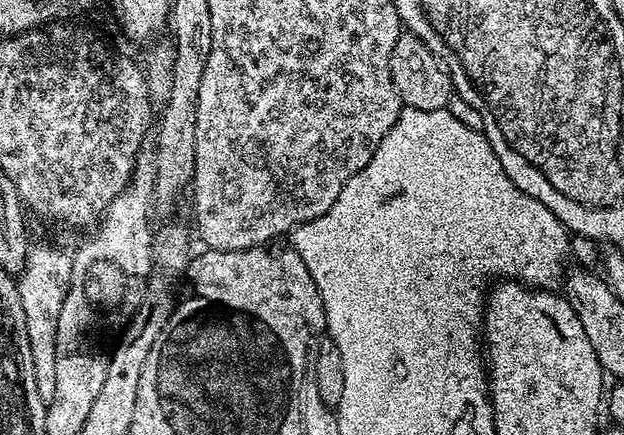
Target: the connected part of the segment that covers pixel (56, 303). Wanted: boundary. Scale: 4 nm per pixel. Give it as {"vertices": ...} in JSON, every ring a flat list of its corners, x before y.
{"vertices":[[36,244,24,260,16,285,22,298,22,314,26,314,26,338,30,342,30,359,34,362,34,383,45,402,54,398,58,383,58,318,62,314,62,302,72,277,72,256,52,244]]}

